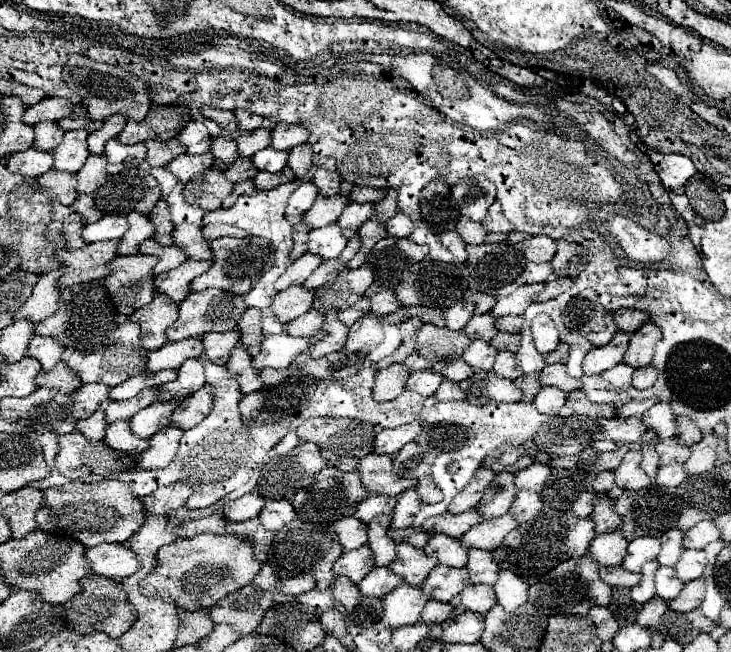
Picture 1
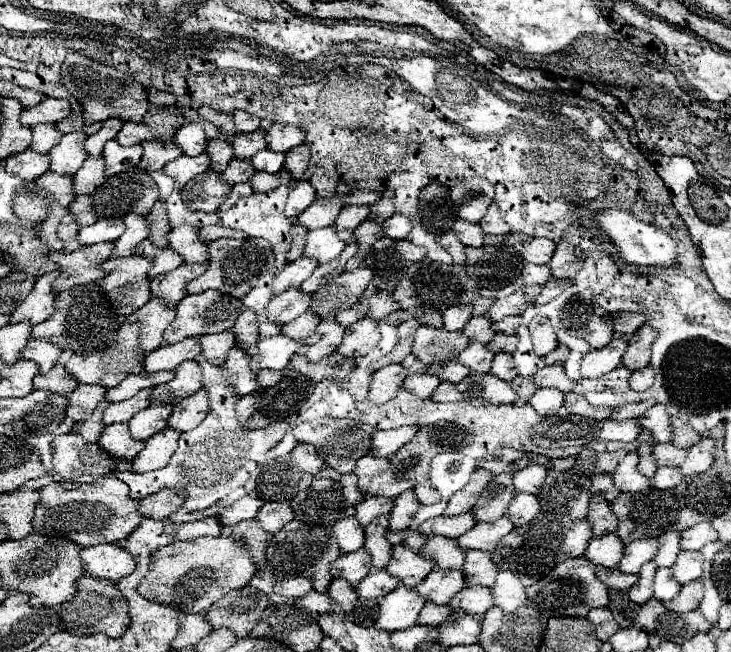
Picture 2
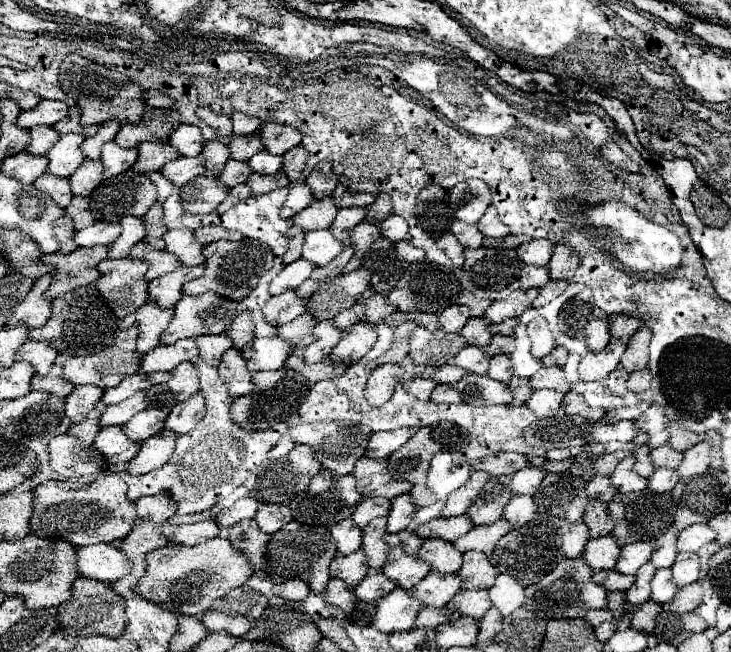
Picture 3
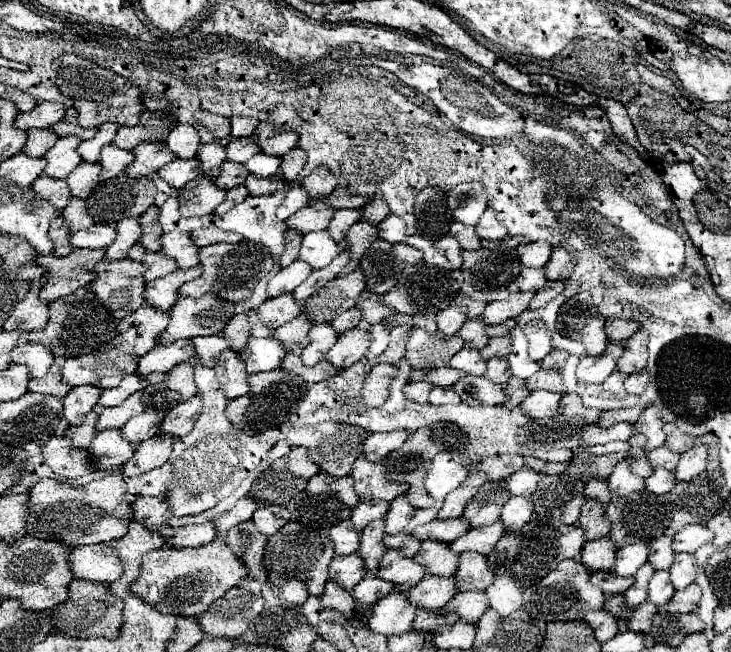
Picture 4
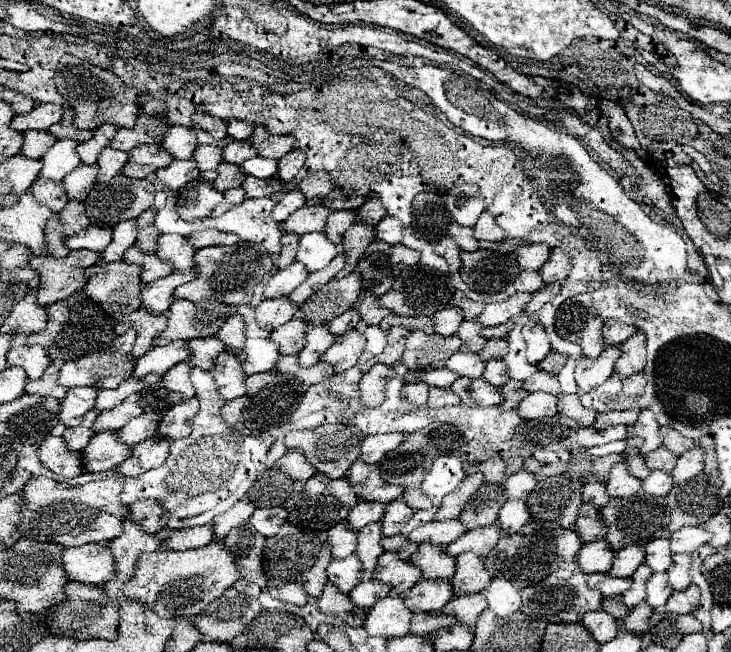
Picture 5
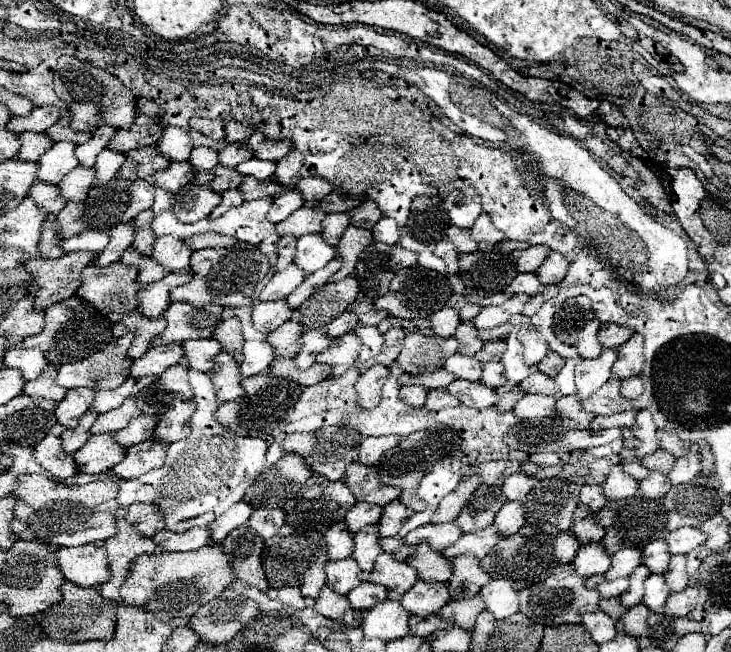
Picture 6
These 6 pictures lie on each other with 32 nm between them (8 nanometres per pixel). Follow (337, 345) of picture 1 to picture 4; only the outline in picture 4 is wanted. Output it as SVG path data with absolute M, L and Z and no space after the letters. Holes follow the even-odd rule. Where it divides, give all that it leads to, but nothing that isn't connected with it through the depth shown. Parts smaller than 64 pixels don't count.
M316 324L316 326L310 328L308 334L310 334L308 336L310 338L310 344L302 350L300 360L302 360L304 366L314 366L336 344L338 334L330 328L330 324Z

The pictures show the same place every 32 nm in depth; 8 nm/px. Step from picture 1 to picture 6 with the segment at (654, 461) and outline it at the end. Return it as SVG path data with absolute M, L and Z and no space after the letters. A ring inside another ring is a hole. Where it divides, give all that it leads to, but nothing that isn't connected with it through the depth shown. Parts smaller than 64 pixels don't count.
M620 454L620 464L624 468L624 472L628 476L632 476L634 480L642 480L644 476L648 476L648 470L642 466L642 462L638 458L634 458L632 454Z

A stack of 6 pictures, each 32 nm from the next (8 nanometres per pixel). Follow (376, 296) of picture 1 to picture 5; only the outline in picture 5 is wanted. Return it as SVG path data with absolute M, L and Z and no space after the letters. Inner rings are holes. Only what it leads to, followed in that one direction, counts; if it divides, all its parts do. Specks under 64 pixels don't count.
M361 290L356 304L352 306L352 310L356 310L360 314L360 322L356 324L356 328L360 330L360 325L366 326L379 326L380 320L384 316L388 316L388 310L386 308L380 308L378 306L378 297L374 296L368 291Z

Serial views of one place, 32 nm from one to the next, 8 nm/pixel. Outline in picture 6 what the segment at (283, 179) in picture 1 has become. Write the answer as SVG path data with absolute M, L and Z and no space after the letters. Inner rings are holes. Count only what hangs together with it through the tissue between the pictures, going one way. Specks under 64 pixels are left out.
M246 176L238 190L242 192L244 200L248 202L248 200L258 200L258 198L274 196L274 194L282 192L282 186L276 180L272 180L272 178L268 178L268 180L256 180L252 176Z

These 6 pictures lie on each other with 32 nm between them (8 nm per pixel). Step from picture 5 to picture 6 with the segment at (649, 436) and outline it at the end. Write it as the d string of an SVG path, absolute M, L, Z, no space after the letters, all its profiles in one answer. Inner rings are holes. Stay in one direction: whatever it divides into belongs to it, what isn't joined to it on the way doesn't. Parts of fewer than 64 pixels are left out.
M640 424L640 426L634 426L630 430L630 434L634 438L640 440L640 446L634 450L634 458L642 460L646 454L652 454L658 450L658 438L656 438L656 428L652 428L652 424Z

